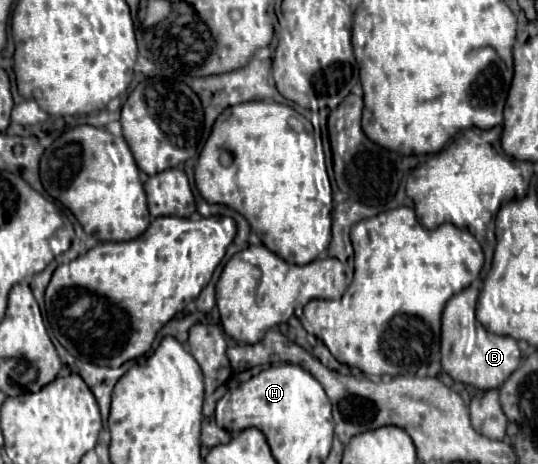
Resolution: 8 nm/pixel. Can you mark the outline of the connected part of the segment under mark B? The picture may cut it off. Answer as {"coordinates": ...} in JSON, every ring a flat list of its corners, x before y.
{"coordinates":[[468,286,460,294,452,296,444,308,440,344,442,370,456,382,470,384,476,390,494,390,504,384,508,374,512,374,512,370,516,370,516,366,520,364,520,348,514,338,492,334,484,330,484,326,480,326,480,322,476,320,476,300,478,290,474,286]]}

